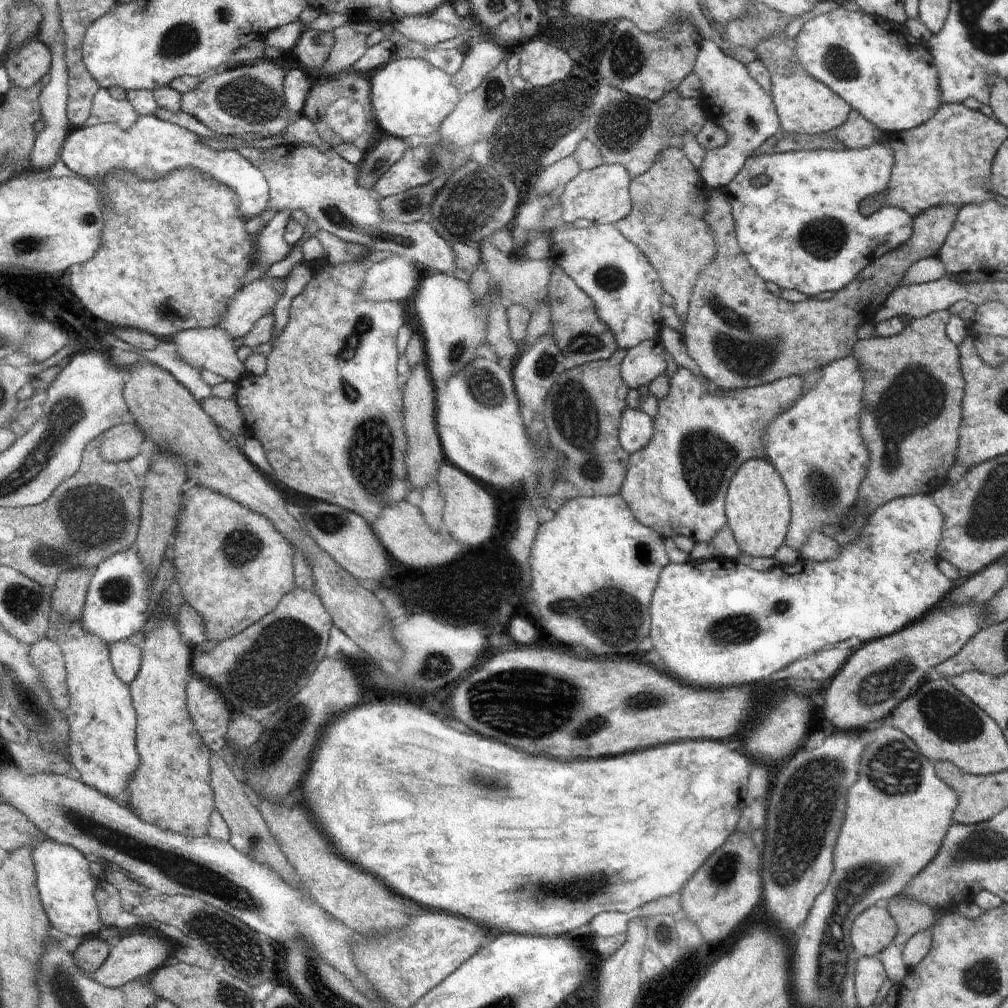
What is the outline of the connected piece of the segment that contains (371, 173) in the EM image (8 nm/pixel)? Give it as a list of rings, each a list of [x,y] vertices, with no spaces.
[[[388,137],[382,140],[372,152],[364,154],[363,160],[357,165],[357,184],[366,191],[374,189],[376,182],[398,161],[403,158],[403,153],[407,150],[402,143],[402,139]]]

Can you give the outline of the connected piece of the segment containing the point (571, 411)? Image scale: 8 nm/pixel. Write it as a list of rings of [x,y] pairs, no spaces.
[[[618,349],[610,358],[578,365],[564,371],[546,396],[540,411],[548,429],[548,442],[556,452],[566,456],[566,478],[560,474],[556,484],[550,486],[548,496],[543,495],[543,507],[558,512],[567,500],[580,497],[620,495],[622,484],[628,470],[629,452],[620,446],[618,433],[621,416],[627,407],[629,386],[622,380],[620,365],[626,356],[627,349]]]

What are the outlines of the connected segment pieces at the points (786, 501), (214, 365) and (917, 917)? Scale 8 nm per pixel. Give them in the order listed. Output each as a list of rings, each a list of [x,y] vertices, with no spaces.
[[[750,459],[738,468],[726,491],[725,514],[742,555],[771,558],[785,544],[792,520],[790,498],[780,473],[769,459]]]
[[[216,325],[214,327],[187,329],[178,332],[170,338],[170,342],[173,343],[177,356],[196,371],[212,372],[235,386],[246,374],[245,367],[236,357],[238,342],[232,339],[229,333],[217,328]]]
[[[903,896],[889,899],[883,903],[885,910],[892,916],[897,927],[895,940],[892,942],[898,949],[903,950],[906,942],[917,933],[930,929],[935,922],[936,914],[926,906]]]

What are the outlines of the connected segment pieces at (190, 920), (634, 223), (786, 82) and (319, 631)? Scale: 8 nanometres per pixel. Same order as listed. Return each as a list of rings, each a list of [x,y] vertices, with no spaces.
[[[150,890],[140,893],[139,896],[140,905],[132,908],[130,913],[143,918],[145,925],[148,926],[151,919],[176,926],[188,938],[199,941],[203,948],[207,948],[227,973],[244,980],[250,987],[258,986],[266,980],[274,980],[274,983],[279,980],[276,973],[277,945],[270,938],[250,930],[240,920],[193,897],[162,895]]]
[[[666,148],[648,172],[632,179],[631,211],[614,223],[622,236],[636,244],[655,268],[664,292],[672,296],[672,307],[684,325],[692,288],[700,272],[716,258],[716,240],[712,228],[704,220],[710,190],[684,152]]]
[[[780,34],[756,44],[752,51],[762,59],[768,69],[772,81],[772,100],[783,132],[801,135],[822,135],[844,124],[853,109],[843,98],[840,98],[826,84],[814,80],[808,72],[802,70],[796,62],[794,54],[794,39],[784,43],[780,41]]]
[[[295,588],[280,600],[272,613],[254,625],[232,636],[232,639],[219,641],[212,650],[193,653],[191,672],[208,682],[222,696],[231,711],[240,712],[256,723],[266,723],[272,714],[286,706],[288,700],[308,683],[318,664],[325,658],[329,633],[333,626],[331,617],[315,594],[315,588]]]

